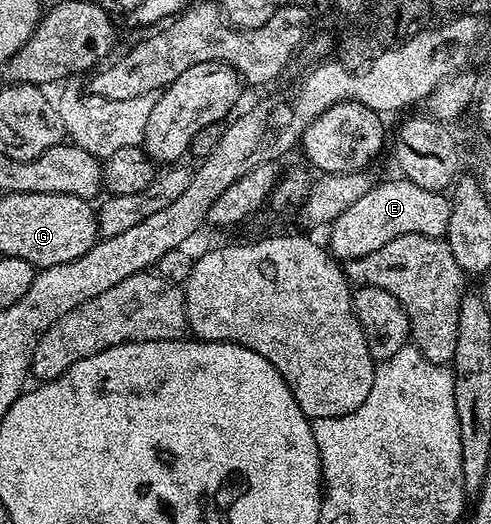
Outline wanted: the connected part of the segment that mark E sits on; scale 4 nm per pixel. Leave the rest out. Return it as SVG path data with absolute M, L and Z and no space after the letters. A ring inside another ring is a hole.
M396 177L386 183L374 182L370 191L363 193L347 213L339 216L328 228L329 243L327 250L334 259L348 261L367 257L367 253L375 253L383 249L395 237L403 233L423 233L441 237L448 229L450 200L442 192L423 189L410 179Z

